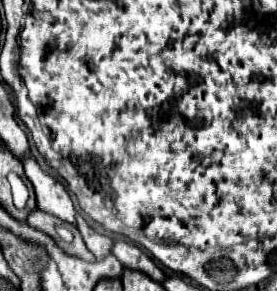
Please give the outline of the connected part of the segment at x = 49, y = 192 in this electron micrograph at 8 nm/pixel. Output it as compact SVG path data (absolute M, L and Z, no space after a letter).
M28 158L24 162L24 170L26 170L26 176L36 190L38 208L46 214L54 214L62 222L76 226L74 204L72 204L66 188L58 182L58 178L52 176L50 172L44 172L34 158Z

